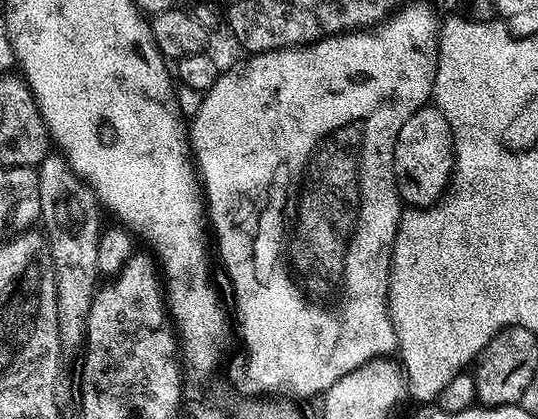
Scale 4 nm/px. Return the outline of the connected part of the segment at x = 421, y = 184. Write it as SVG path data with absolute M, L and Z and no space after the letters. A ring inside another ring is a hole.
M434 105L418 109L402 133L398 133L394 145L394 177L401 200L408 207L431 207L448 190L452 178L452 130L446 117Z

